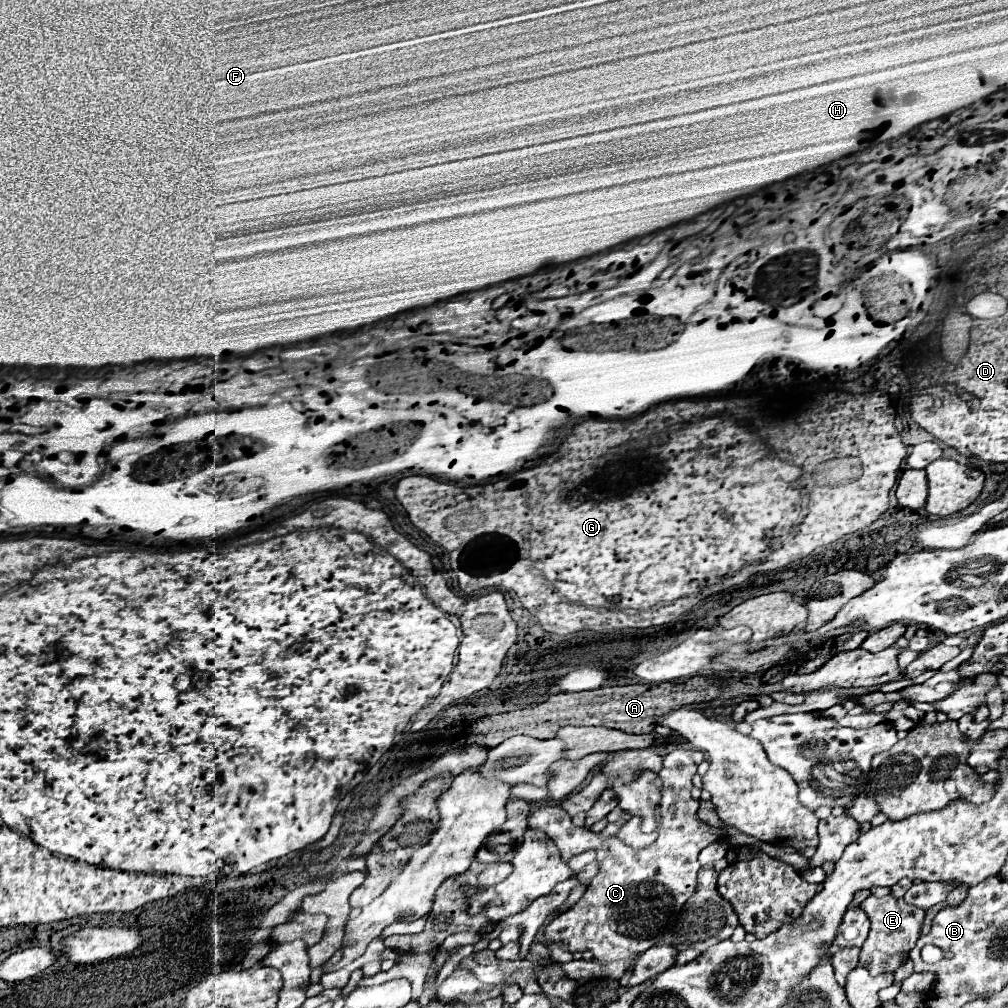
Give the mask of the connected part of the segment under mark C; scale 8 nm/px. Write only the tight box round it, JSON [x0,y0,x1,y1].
[529,748,725,964]

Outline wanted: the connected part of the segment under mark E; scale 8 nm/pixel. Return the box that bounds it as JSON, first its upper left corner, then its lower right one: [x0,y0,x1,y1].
[859,894,925,974]

